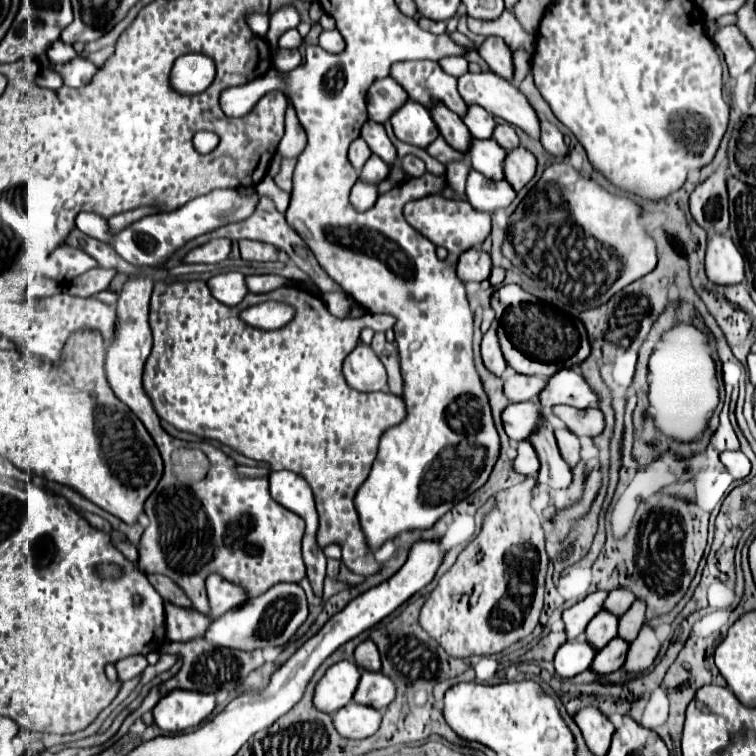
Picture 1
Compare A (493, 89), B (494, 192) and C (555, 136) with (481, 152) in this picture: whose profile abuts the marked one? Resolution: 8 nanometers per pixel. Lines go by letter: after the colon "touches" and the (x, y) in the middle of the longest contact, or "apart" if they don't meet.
A: apart
B: touches (485, 175)
C: apart

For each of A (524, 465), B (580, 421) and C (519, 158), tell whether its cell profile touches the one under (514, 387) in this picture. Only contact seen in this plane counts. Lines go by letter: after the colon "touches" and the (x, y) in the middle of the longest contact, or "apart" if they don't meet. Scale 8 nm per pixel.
A: apart
B: apart
C: apart

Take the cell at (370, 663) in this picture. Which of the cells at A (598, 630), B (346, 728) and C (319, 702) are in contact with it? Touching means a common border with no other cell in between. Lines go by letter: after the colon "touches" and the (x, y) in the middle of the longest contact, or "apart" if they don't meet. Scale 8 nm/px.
A: apart
B: apart
C: touches (356, 664)

